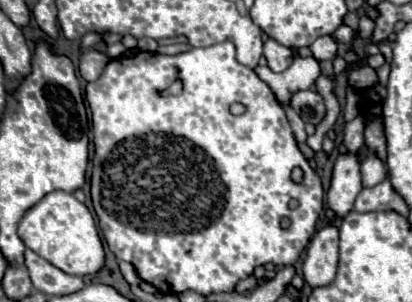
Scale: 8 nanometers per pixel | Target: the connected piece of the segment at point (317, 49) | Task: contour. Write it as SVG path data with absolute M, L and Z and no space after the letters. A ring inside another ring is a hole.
M326 35L326 37L318 37L310 45L310 51L312 51L314 59L318 59L318 61L330 61L330 59L334 59L338 55L338 45L336 45L336 41L330 35Z

